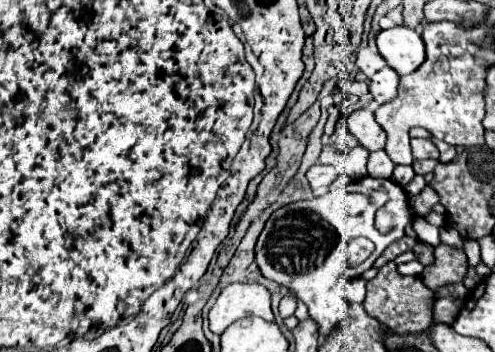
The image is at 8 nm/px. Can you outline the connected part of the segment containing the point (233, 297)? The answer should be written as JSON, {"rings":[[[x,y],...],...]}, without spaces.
{"rings":[[[231,283],[217,297],[209,311],[209,327],[221,335],[231,323],[243,317],[261,317],[273,321],[271,293],[259,283]]]}

